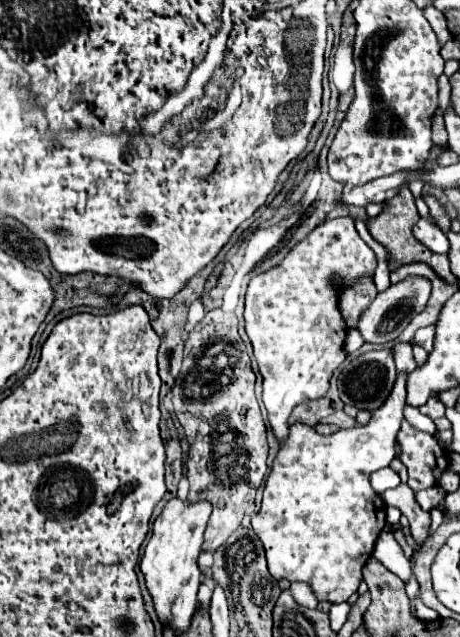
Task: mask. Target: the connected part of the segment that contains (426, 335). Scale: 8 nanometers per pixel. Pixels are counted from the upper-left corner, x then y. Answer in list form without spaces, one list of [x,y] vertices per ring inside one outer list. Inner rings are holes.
[[[434,325],[422,327],[422,329],[418,329],[418,331],[416,331],[416,335],[414,335],[412,343],[422,345],[422,347],[430,353],[430,349],[434,349],[434,333],[436,333],[436,327],[434,327]]]

